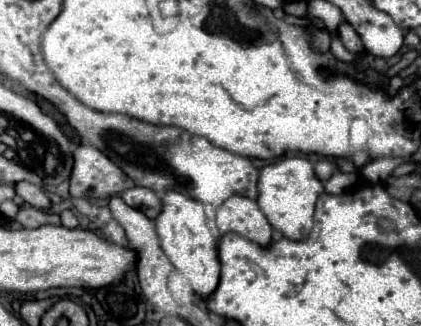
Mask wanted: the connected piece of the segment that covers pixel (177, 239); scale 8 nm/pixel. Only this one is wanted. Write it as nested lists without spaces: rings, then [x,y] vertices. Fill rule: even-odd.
[[[167,191],[163,193],[163,211],[155,219],[155,227],[161,241],[161,249],[165,251],[173,267],[187,277],[191,289],[199,297],[211,295],[219,283],[219,259],[217,259],[217,241],[207,227],[203,203],[199,203],[197,199],[187,199],[177,191]]]

